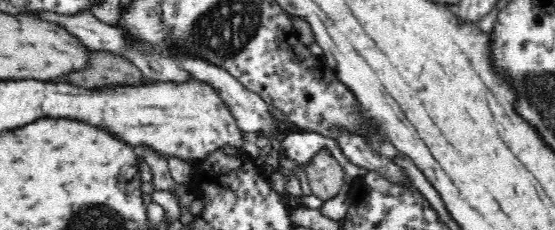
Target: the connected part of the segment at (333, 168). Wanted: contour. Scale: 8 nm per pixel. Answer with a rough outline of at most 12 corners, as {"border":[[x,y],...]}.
{"border":[[325,147],[304,164],[313,194],[330,199],[346,185]]}

